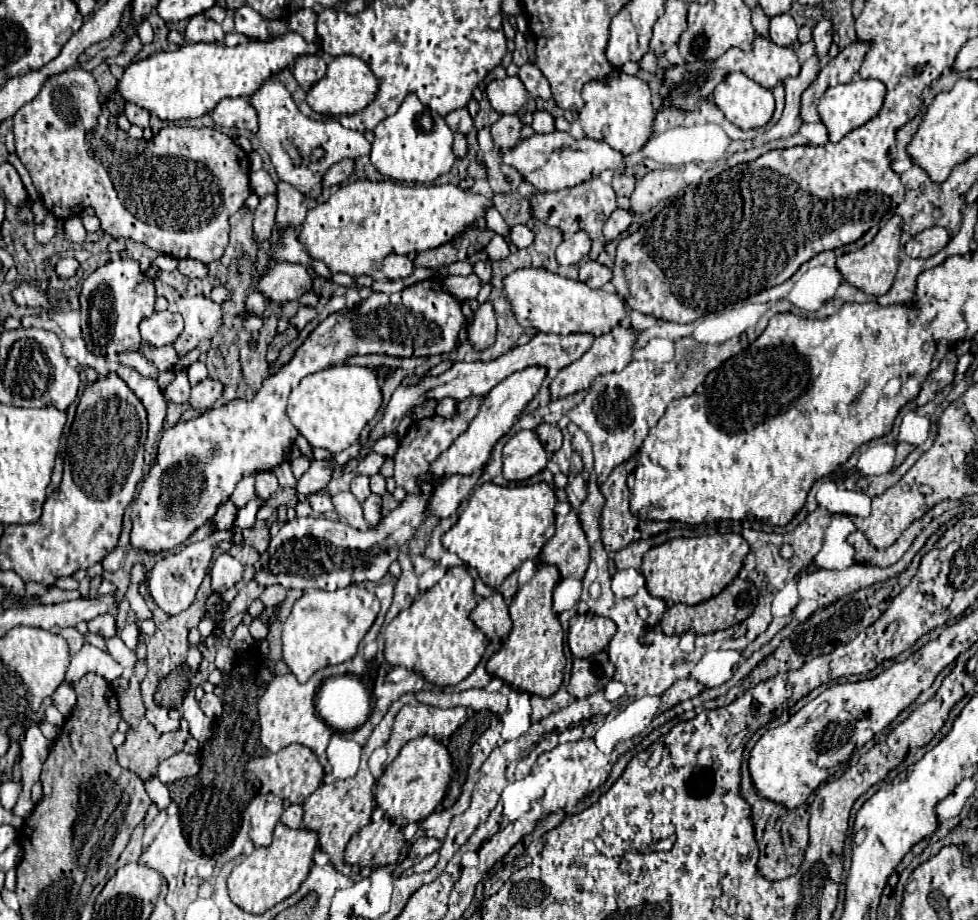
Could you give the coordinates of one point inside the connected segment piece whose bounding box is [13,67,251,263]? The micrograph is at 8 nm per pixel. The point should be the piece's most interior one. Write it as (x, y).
(175, 192)

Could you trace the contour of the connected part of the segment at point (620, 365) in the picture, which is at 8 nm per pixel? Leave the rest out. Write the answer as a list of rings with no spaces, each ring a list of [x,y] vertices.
[[[617,327],[615,331],[611,331],[611,335],[601,335],[599,339],[593,341],[591,349],[577,359],[575,363],[567,365],[565,369],[561,369],[550,385],[550,392],[553,399],[559,397],[567,397],[573,395],[577,391],[585,391],[589,387],[589,381],[595,379],[597,375],[605,375],[605,373],[613,373],[613,371],[621,371],[631,363],[631,353],[635,349],[635,341],[641,335],[641,331],[633,329],[633,327]]]

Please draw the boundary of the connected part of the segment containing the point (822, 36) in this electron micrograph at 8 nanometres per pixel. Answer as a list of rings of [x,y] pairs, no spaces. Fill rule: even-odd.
[[[821,19],[813,27],[813,41],[815,41],[815,49],[817,49],[819,59],[827,55],[827,51],[831,47],[831,37],[833,37],[833,23],[829,19]]]

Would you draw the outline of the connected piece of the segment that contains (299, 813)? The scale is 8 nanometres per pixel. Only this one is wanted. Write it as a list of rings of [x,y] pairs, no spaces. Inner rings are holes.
[[[291,805],[283,811],[280,822],[291,829],[301,829],[303,827],[303,807],[301,805]]]

